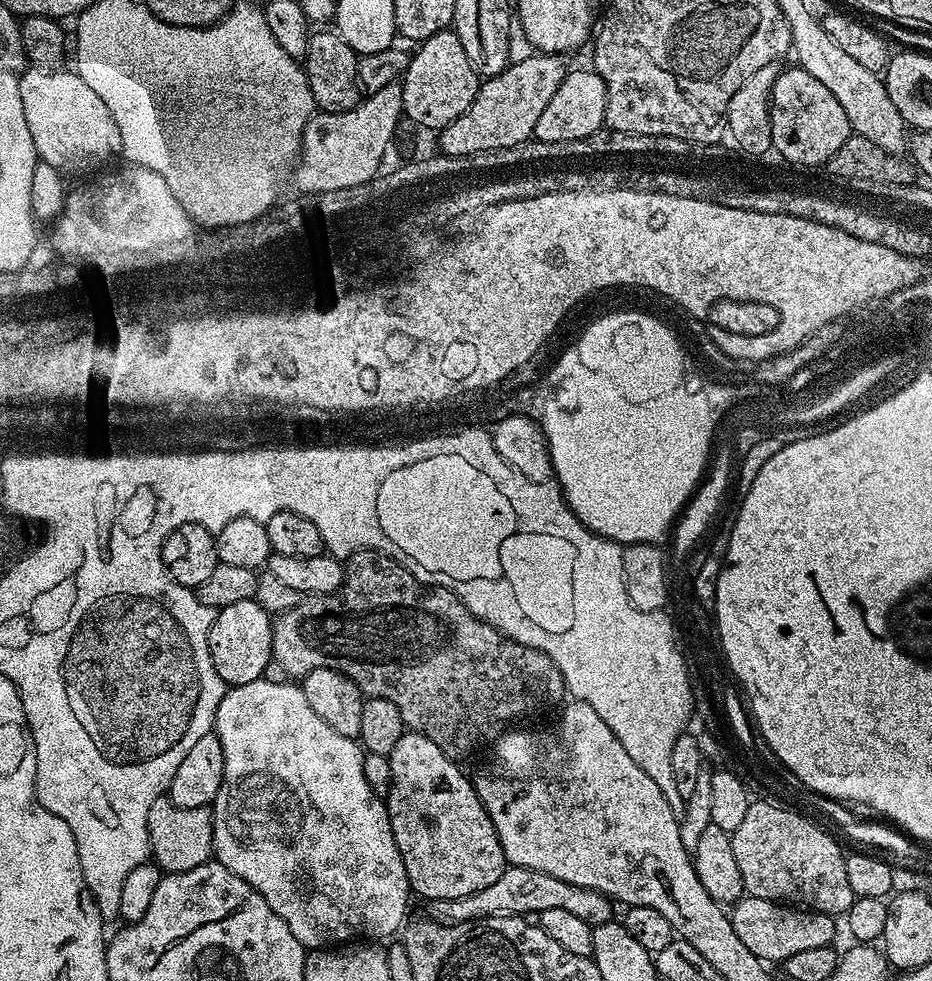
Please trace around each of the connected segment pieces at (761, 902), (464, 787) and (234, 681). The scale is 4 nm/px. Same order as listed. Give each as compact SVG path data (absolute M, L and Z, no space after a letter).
M747 894L731 905L730 919L734 926L734 934L738 934L738 939L745 944L746 950L750 950L750 954L757 956L761 962L769 962L768 960L783 962L802 951L814 950L817 946L829 946L836 936L836 924L838 924L837 917L827 916L825 912L813 912L799 906L789 906L766 898L754 898Z
M411 730L405 731L404 736L398 738L394 750L389 752L387 757L390 762L390 770L392 771L392 785L386 797L388 817L390 818L390 826L394 830L394 842L402 854L402 862L406 866L406 874L408 875L411 891L415 895L417 892L418 895L425 896L428 900L456 900L456 902L460 902L466 896L473 896L475 892L486 890L486 886L490 886L490 882L498 882L498 878L502 878L506 867L504 851L500 845L498 834L494 830L494 824L490 822L490 818L478 798L473 781L471 779L467 780L460 773L460 768L456 765L459 763L455 759L448 757L442 750L438 750L438 746L434 746L434 742L430 742L430 738L426 738L420 732Z
M254 598L246 602L234 602L234 606L226 606L217 611L213 625L209 628L208 642L214 670L218 670L218 674L223 678L225 685L235 686L246 682L254 682L261 679L266 664L273 660L272 617Z

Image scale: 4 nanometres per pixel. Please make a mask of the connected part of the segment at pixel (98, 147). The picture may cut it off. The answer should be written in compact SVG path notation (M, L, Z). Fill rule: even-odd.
M28 70L25 71L23 75L19 77L18 83L20 85L20 93L22 94L22 110L26 114L26 126L30 126L30 138L32 139L32 145L34 146L34 150L36 151L37 157L39 157L39 159L43 161L43 163L49 164L50 166L54 166L56 169L58 169L58 171L61 172L61 174L69 174L68 172L92 172L92 171L93 171L92 173L95 173L97 170L100 170L100 169L95 170L95 168L100 168L103 166L103 164L110 163L111 160L115 158L115 156L119 157L121 155L120 147L122 146L122 133L118 131L118 122L114 122L114 114L110 114L110 110L106 106L106 102L102 102L102 98L98 98L98 94L94 94L94 86L92 85L92 83L90 83L87 79L85 79L83 75L81 75L82 77L80 77L79 74L76 72L64 72L64 71L65 70Z

